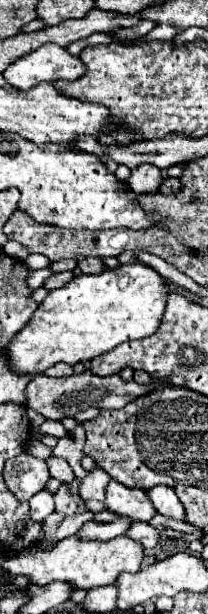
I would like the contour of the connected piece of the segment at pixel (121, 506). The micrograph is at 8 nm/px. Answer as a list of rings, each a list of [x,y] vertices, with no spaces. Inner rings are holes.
[[[114,480],[106,488],[106,506],[114,514],[130,516],[142,522],[150,522],[158,514],[146,492],[140,488],[126,488]]]

